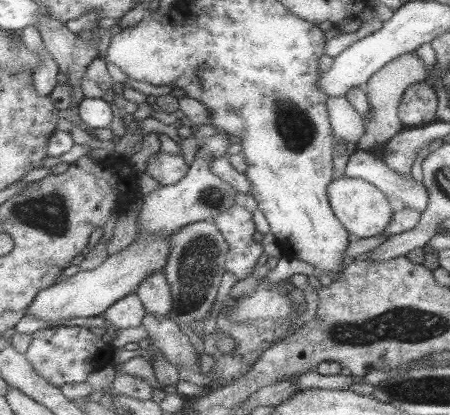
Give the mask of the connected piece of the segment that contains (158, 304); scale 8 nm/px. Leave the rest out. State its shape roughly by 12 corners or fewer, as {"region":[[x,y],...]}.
{"region":[[165,268],[135,294],[145,311],[168,315],[175,304]]}

